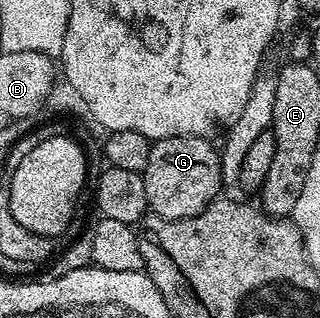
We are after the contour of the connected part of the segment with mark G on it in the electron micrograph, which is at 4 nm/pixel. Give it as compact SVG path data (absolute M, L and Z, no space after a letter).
M161 138L152 145L149 152L149 164L143 169L143 183L147 197L147 209L150 213L181 220L192 218L220 197L225 183L221 176L219 163L220 151L211 147L212 143L205 138Z

